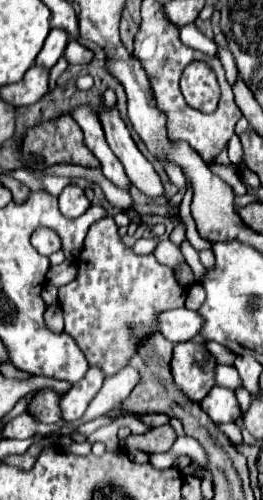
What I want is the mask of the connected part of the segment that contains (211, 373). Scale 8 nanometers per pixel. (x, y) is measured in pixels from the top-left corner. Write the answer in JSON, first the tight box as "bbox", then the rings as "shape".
{"bbox":[171,342,215,402],"shape":[[[201,342],[175,346],[171,362],[175,384],[195,402],[201,402],[215,386],[215,356]]]}

